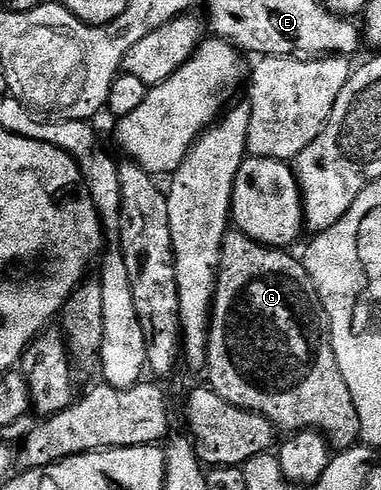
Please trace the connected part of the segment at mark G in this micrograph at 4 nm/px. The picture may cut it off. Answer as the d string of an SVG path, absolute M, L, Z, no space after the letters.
M237 230L227 231L222 243L222 260L218 264L218 288L214 291L214 306L210 317L210 337L206 347L206 367L204 375L207 376L208 386L224 402L232 402L232 406L240 406L244 410L252 410L274 423L275 429L284 433L293 434L302 431L321 432L335 449L345 450L353 448L359 443L362 431L360 430L360 414L356 414L356 402L352 402L352 390L348 390L348 382L344 382L344 374L340 374L340 366L336 362L336 354L332 350L330 337L330 319L326 316L326 307L318 293L318 287L308 274L305 263L298 260L286 250L268 248L265 244L257 244L250 236Z

